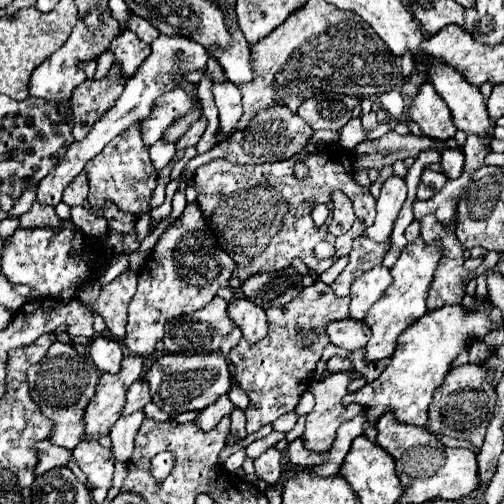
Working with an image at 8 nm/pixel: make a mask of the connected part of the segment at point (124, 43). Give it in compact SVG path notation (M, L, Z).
M123 30L115 42L111 42L109 52L115 54L115 62L123 64L123 76L131 76L151 54L151 46L139 40L133 32Z

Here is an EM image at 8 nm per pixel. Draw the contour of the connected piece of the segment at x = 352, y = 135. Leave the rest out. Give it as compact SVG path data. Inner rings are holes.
M353 118L353 120L351 120L349 124L345 124L343 130L341 130L341 146L347 148L347 150L355 148L355 146L357 146L359 142L363 142L365 138L367 138L367 132L363 130L359 118Z

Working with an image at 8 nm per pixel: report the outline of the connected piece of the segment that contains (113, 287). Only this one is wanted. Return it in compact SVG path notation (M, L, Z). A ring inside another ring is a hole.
M123 272L119 278L115 278L111 284L101 286L101 294L95 300L95 306L91 306L91 312L97 312L103 316L107 330L117 336L119 340L125 338L125 326L127 326L127 308L135 294L137 286L137 274L135 272Z

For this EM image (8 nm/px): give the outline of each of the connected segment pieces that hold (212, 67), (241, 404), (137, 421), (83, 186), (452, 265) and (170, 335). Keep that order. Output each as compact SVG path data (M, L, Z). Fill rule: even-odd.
M212 56L207 61L206 73L212 82L223 82L227 79L223 68L221 68L220 64Z
M233 386L233 388L231 388L231 392L229 392L229 398L233 400L233 404L235 404L237 408L243 408L243 410L247 410L250 399L245 391L239 388L239 386Z
M139 410L135 414L129 414L129 416L121 416L113 430L111 430L111 440L113 440L113 454L117 458L117 462L127 462L131 458L131 452L133 452L133 438L135 438L135 432L139 430L141 422L143 422L145 414Z
M81 172L81 174L65 188L65 192L63 192L63 202L65 202L67 206L83 204L85 198L87 198L87 188L89 188L87 176L85 176L85 172Z
M433 214L423 216L419 220L419 224L421 224L421 238L425 240L425 244L427 242L433 242L433 240L441 240L441 252L443 252L443 256L439 260L439 266L435 270L435 276L431 280L431 288L429 288L429 296L427 296L427 312L433 312L433 310L437 310L437 308L441 308L445 304L459 304L463 300L463 296L465 296L463 282L465 280L469 282L469 280L473 280L473 278L481 275L483 271L493 268L499 262L499 253L488 250L483 251L476 247L473 248L472 257L478 257L484 254L484 260L478 269L467 272L465 266L463 266L463 262L465 262L463 260L463 246L459 244L459 240L455 240L455 226L453 224L447 224L445 226L445 224L437 222L437 218Z
M215 296L205 308L195 310L191 314L183 314L173 318L171 322L165 324L165 336L163 336L163 344L167 352L187 352L187 354L199 354L199 352L217 352L219 344L223 342L223 338L235 328L235 324L231 324L229 316L227 316L227 304L223 298Z

